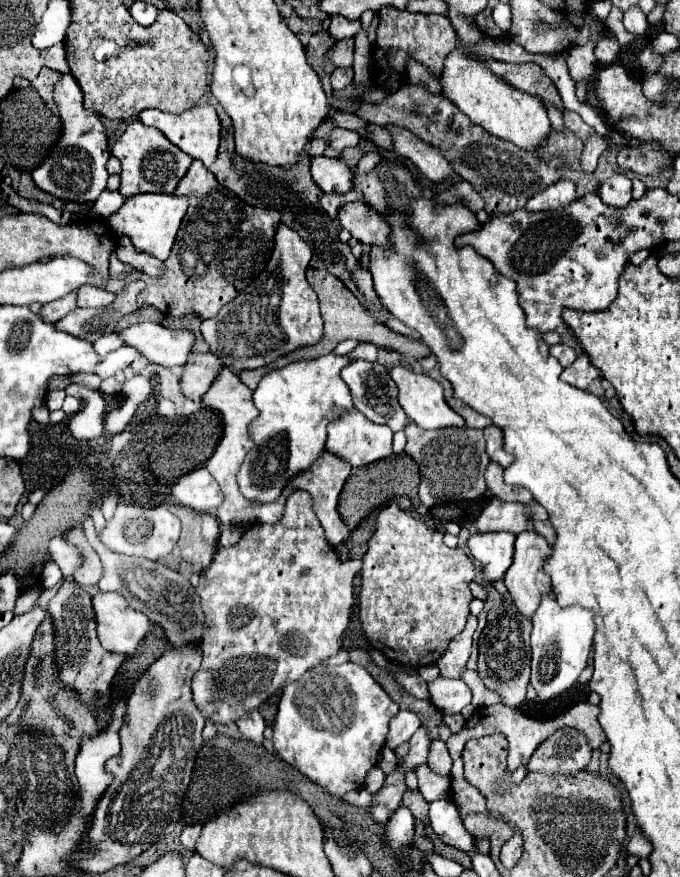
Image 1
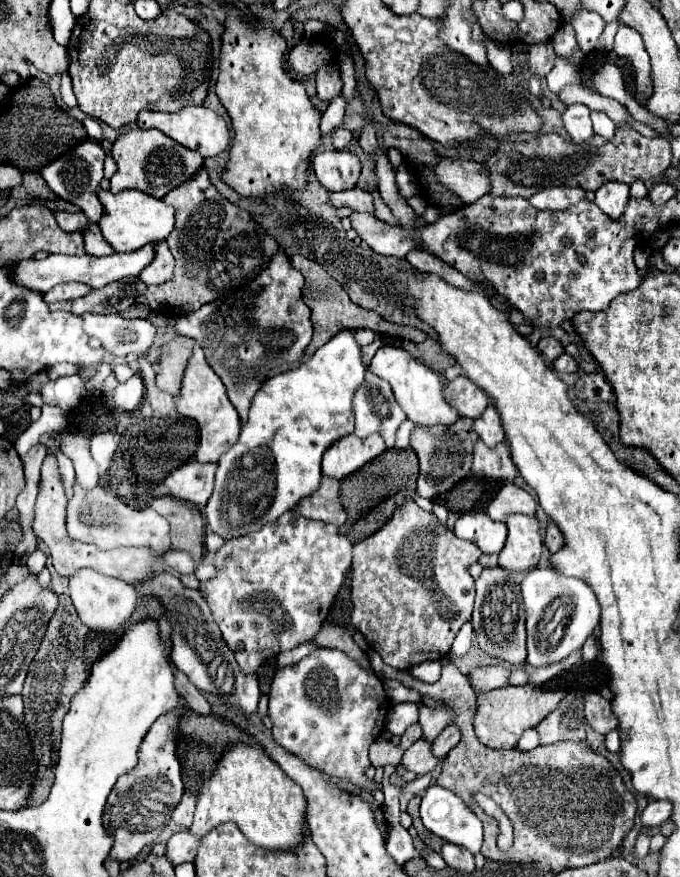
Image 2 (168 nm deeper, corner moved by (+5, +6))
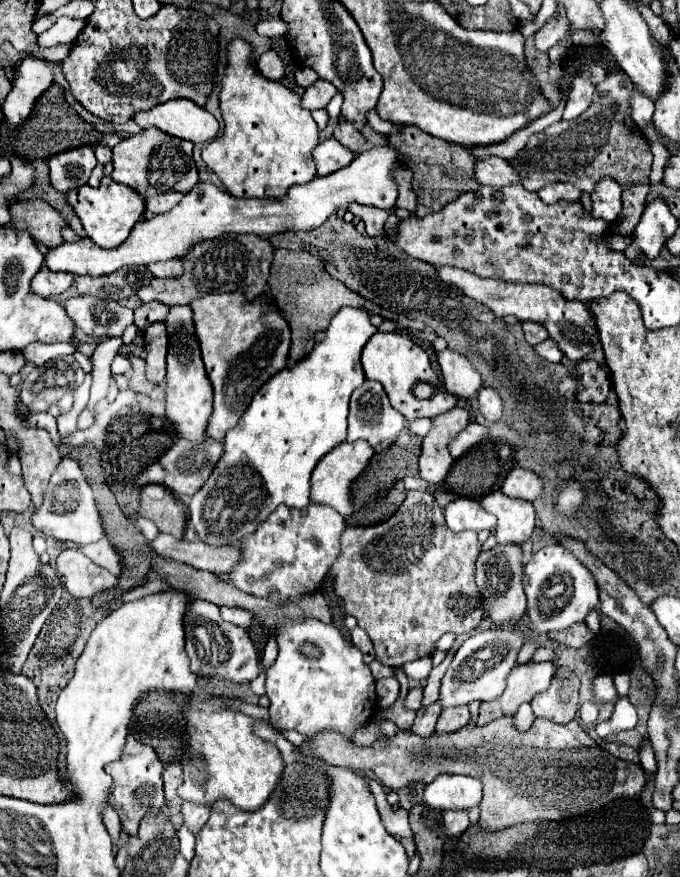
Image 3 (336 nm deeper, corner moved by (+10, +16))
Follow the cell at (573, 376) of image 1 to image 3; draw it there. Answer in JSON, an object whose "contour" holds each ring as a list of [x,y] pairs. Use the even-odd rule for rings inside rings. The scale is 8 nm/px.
{"contour":[[[552,338],[536,344],[534,350],[536,350],[542,358],[546,358],[546,360],[550,360],[550,362],[560,362],[560,360],[562,360],[562,352],[560,352],[560,348],[556,346],[556,342],[554,342]]]}

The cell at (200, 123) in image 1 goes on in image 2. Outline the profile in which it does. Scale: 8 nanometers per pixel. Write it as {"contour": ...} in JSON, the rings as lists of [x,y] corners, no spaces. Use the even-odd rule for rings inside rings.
{"contour":[[[185,106],[179,112],[153,112],[153,110],[141,110],[139,118],[137,118],[137,126],[139,128],[157,128],[163,134],[167,134],[169,138],[173,138],[175,142],[183,144],[189,150],[199,152],[203,158],[209,156],[217,156],[219,152],[223,152],[229,144],[229,130],[227,124],[223,120],[223,116],[219,116],[217,112],[205,108],[205,106]]]}

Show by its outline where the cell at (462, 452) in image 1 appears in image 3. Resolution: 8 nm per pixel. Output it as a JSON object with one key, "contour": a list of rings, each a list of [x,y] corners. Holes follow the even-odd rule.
{"contour":[[[460,406],[432,420],[432,428],[422,440],[422,454],[420,454],[420,478],[426,480],[430,486],[442,482],[450,472],[454,458],[450,456],[450,452],[446,452],[446,444],[462,428],[466,428],[468,422],[470,414]]]}

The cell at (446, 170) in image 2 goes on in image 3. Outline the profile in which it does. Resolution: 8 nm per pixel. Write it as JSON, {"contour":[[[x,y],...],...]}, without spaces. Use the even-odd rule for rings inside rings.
{"contour":[[[490,156],[486,160],[478,160],[474,178],[486,186],[508,186],[520,182],[520,172],[506,160]]]}

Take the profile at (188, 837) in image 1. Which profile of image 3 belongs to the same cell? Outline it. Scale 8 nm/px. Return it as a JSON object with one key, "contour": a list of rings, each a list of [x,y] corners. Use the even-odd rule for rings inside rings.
{"contour":[[[168,762],[168,764],[164,764],[162,780],[164,780],[166,802],[174,802],[174,800],[178,798],[176,788],[178,788],[178,784],[180,784],[180,780],[182,780],[182,768],[180,768],[180,764],[176,764],[176,762]]]}

